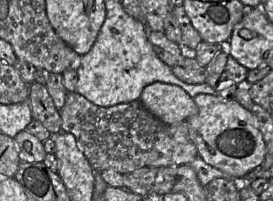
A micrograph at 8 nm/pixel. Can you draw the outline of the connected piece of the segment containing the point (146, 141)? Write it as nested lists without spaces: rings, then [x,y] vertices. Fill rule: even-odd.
[[[76,91],[68,92],[60,117],[61,131],[74,135],[78,146],[96,172],[113,169],[121,174],[128,174],[142,167],[189,165],[198,156],[187,121],[174,125],[165,124],[153,116],[139,100],[104,107],[90,102]]]

